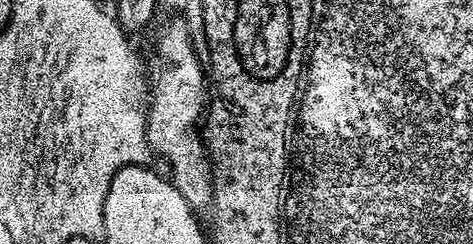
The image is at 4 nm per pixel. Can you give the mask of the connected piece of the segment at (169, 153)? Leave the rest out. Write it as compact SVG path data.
M173 17L157 39L157 76L153 79L149 111L147 107L145 136L150 152L169 166L171 182L179 193L183 193L189 208L194 213L202 213L208 212L213 205L215 172L213 161L205 150L202 132L198 130L207 103L207 71L205 75L197 59L200 59L199 53L193 48L188 22L184 18Z

